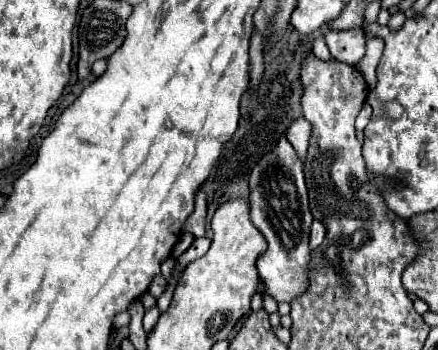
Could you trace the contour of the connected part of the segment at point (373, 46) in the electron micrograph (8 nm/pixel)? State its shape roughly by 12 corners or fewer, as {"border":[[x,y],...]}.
{"border":[[367,38],[367,52],[357,68],[369,88],[383,54],[381,38]]}

